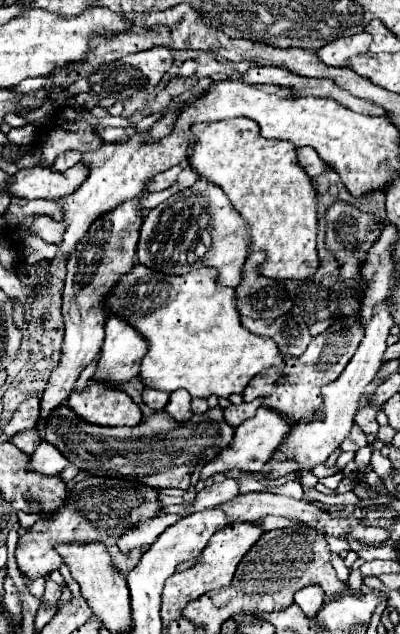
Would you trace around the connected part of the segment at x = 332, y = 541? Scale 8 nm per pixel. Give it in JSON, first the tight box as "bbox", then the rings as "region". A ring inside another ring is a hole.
{"bbox":[315,529,350,554],"region":[[[315,529],[315,530],[325,537],[330,549],[333,552],[340,554],[344,550],[350,551],[350,545],[349,545],[348,541],[346,541],[344,539],[342,540],[340,538],[332,538],[331,536],[325,534],[323,532],[323,530],[320,530],[320,529]]]}

